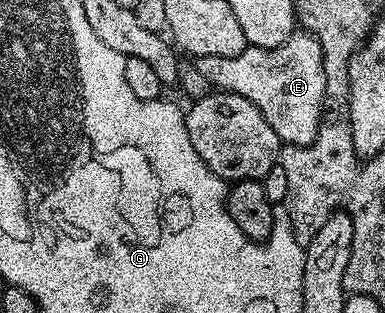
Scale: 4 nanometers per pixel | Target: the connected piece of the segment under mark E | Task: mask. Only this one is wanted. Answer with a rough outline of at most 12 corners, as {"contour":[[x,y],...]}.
{"contour":[[322,44],[195,63],[216,90],[246,96],[281,143],[309,146],[330,90]]}

